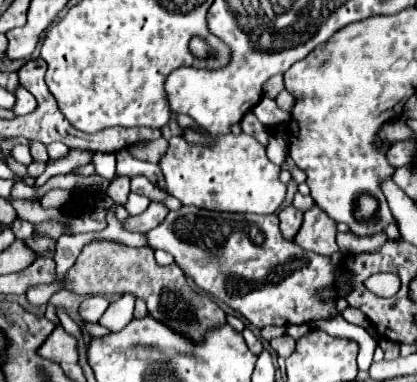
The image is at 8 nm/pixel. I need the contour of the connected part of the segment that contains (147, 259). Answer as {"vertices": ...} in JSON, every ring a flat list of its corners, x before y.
{"vertices":[[94,240,82,248,76,264,68,270,68,274,62,280,66,282,66,288,70,292,82,296,94,296,94,294,122,296,130,292,136,298,144,298,148,304,148,312,154,320,166,324,174,332,194,342,202,342,208,330,226,324,226,312,208,296,202,296,196,290,192,290,186,276,176,264,170,264,166,268,158,266,154,262,154,250,148,246,132,248,120,242]]}

